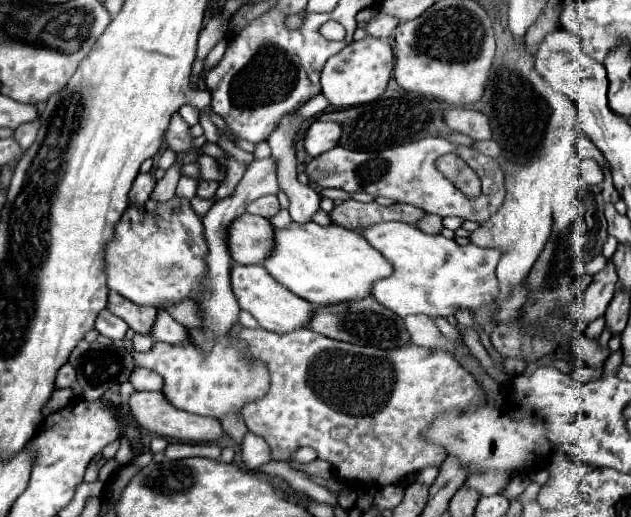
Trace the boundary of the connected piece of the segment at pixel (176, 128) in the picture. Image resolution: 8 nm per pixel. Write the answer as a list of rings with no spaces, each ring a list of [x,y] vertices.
[[[175,114],[171,118],[171,124],[169,124],[167,134],[165,134],[165,140],[167,140],[169,148],[173,148],[177,154],[191,152],[195,148],[193,146],[193,136],[189,132],[189,126],[187,126],[187,122],[179,114]]]

